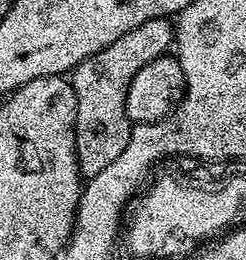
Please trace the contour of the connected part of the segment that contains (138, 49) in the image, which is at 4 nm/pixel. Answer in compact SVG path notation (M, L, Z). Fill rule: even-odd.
M166 18L145 20L133 32L125 32L121 40L113 40L109 48L101 48L76 66L69 75L77 96L75 113L75 151L80 175L84 179L95 178L108 164L113 164L125 144L129 144L132 123L125 112L125 96L133 76L149 64L149 60L164 57L173 46L173 26Z

